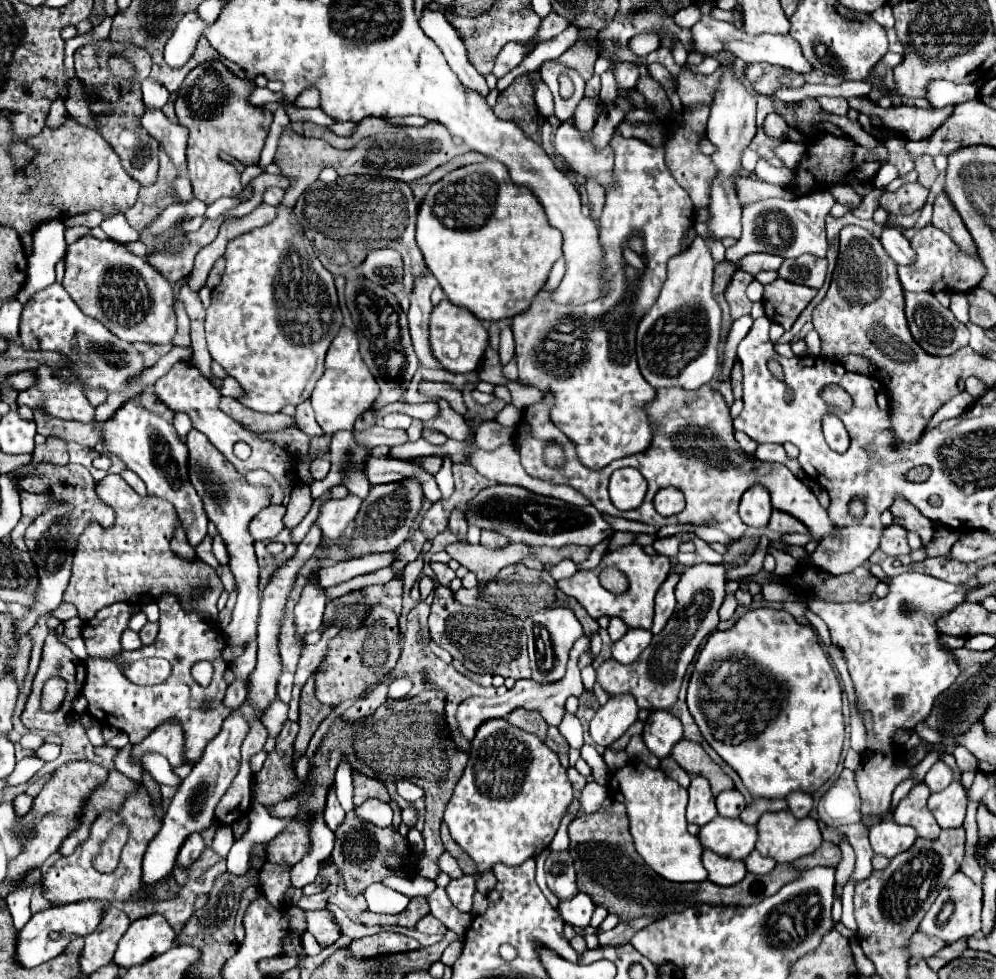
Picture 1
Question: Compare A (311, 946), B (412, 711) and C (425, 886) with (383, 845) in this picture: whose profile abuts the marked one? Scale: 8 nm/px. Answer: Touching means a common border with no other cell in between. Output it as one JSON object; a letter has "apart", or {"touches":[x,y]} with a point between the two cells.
{"A":"apart","B":{"touches":[417,863]},"C":{"touches":[398,876]}}

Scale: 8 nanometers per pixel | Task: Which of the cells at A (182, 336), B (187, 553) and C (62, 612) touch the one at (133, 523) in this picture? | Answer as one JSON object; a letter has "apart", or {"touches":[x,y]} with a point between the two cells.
{"A":"apart","B":{"touches":[174,551]},"C":{"touches":[74,606]}}

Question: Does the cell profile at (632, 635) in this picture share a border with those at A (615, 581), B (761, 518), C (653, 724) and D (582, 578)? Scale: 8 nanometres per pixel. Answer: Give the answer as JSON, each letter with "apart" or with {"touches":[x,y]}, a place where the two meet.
{"A":"apart","B":"apart","C":"apart","D":{"touches":[639,628]}}

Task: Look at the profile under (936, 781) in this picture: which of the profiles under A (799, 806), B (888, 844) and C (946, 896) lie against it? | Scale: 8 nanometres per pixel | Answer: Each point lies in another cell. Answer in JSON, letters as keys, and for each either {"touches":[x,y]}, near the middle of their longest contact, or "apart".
{"A":"apart","B":"apart","C":"apart"}

